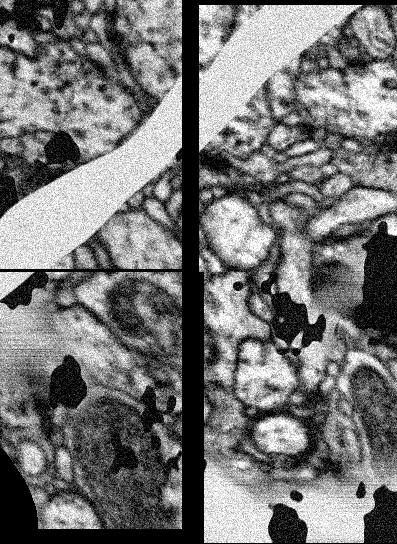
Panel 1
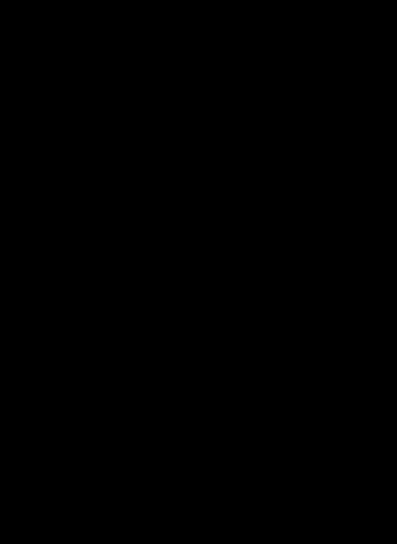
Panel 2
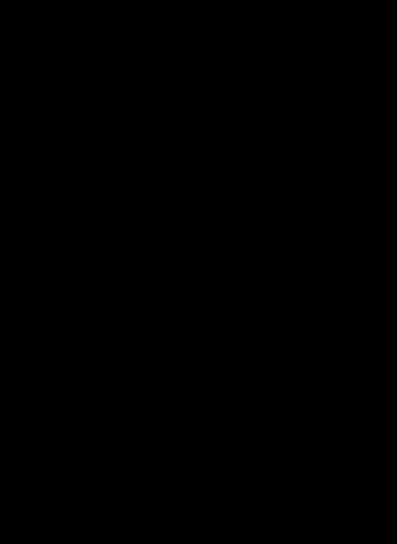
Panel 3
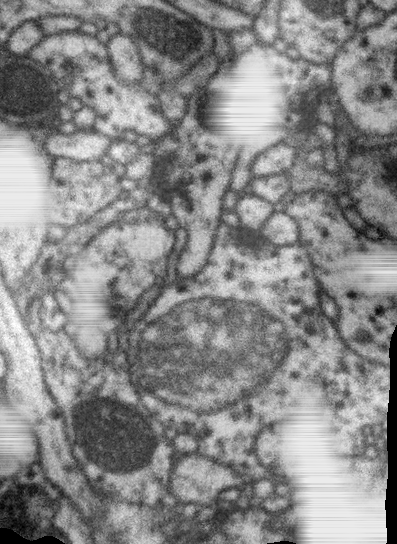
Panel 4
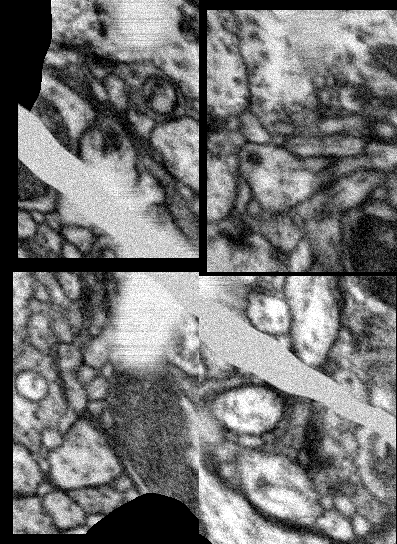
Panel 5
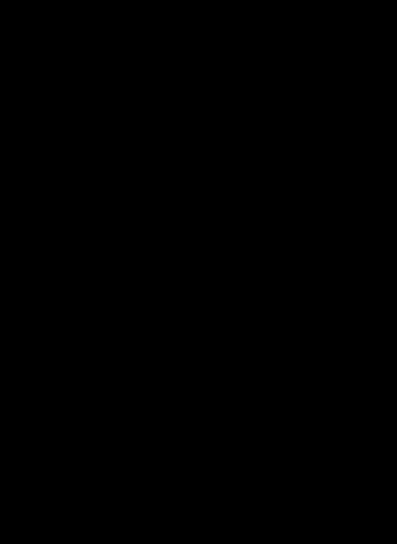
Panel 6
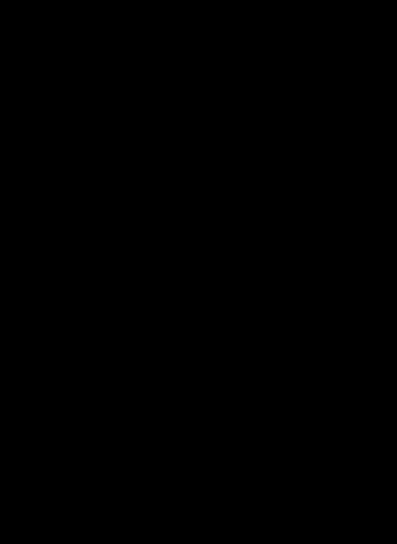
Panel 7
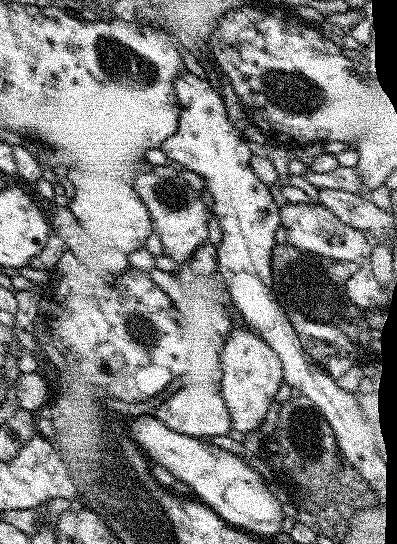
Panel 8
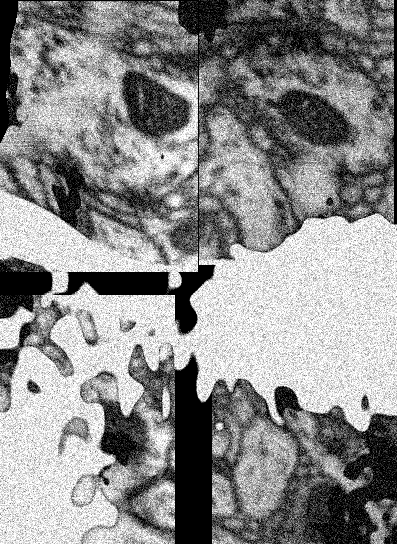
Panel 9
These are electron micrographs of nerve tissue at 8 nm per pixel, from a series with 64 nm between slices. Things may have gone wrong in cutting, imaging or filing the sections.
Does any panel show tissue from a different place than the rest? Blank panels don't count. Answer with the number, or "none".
4

